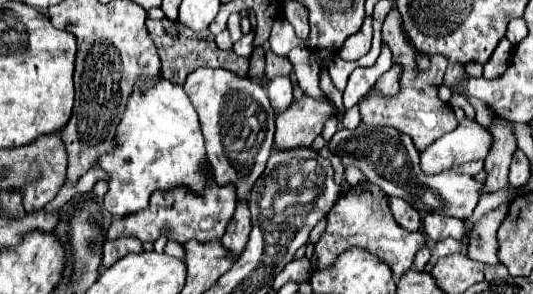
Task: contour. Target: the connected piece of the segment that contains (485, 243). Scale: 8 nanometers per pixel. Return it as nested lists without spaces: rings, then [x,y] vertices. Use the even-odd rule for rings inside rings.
[[[499,205],[497,209],[489,211],[487,215],[483,215],[469,231],[469,247],[467,247],[467,255],[475,261],[481,263],[489,263],[489,265],[497,265],[499,257],[497,257],[497,229],[503,223],[503,219],[507,217],[507,205]]]

